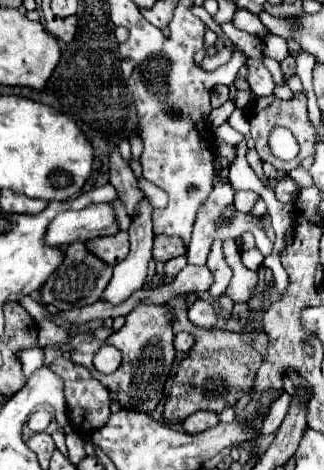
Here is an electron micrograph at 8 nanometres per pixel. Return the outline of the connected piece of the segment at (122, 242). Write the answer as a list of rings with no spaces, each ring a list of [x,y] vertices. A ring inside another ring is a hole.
[[[119,231],[119,235],[109,237],[97,237],[85,243],[93,255],[97,255],[103,263],[109,263],[111,267],[121,263],[129,253],[129,239],[125,231]]]

